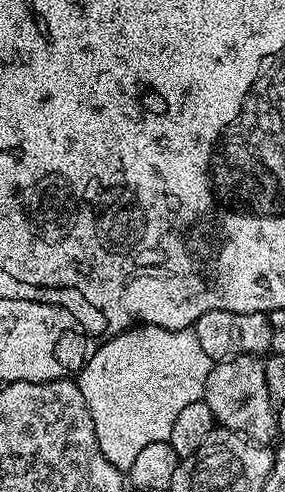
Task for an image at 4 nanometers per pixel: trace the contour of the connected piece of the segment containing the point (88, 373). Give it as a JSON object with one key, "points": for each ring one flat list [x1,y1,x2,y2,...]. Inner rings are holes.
{"points":[[136,325,101,345,77,373,81,397,85,397,85,405,93,417,93,429,97,433,101,453,105,453,107,460,118,471,126,473,145,445,168,442,173,433,173,421,177,421,181,409,202,399,212,366,213,360,205,349,201,349,201,341,197,341,191,329,174,331,164,327]]}

